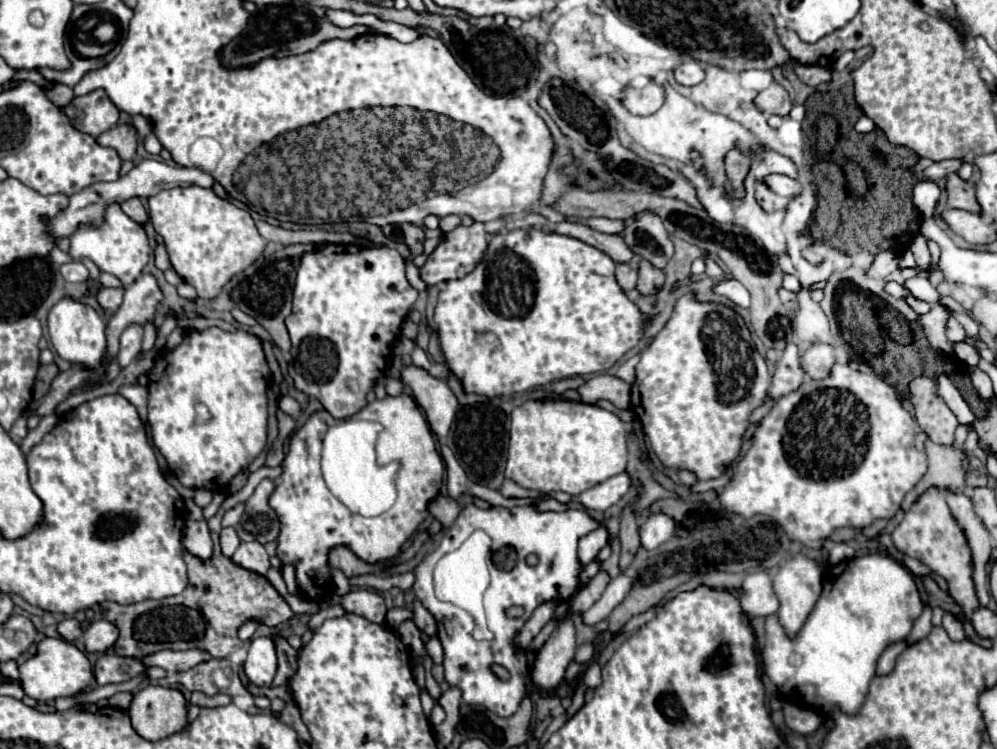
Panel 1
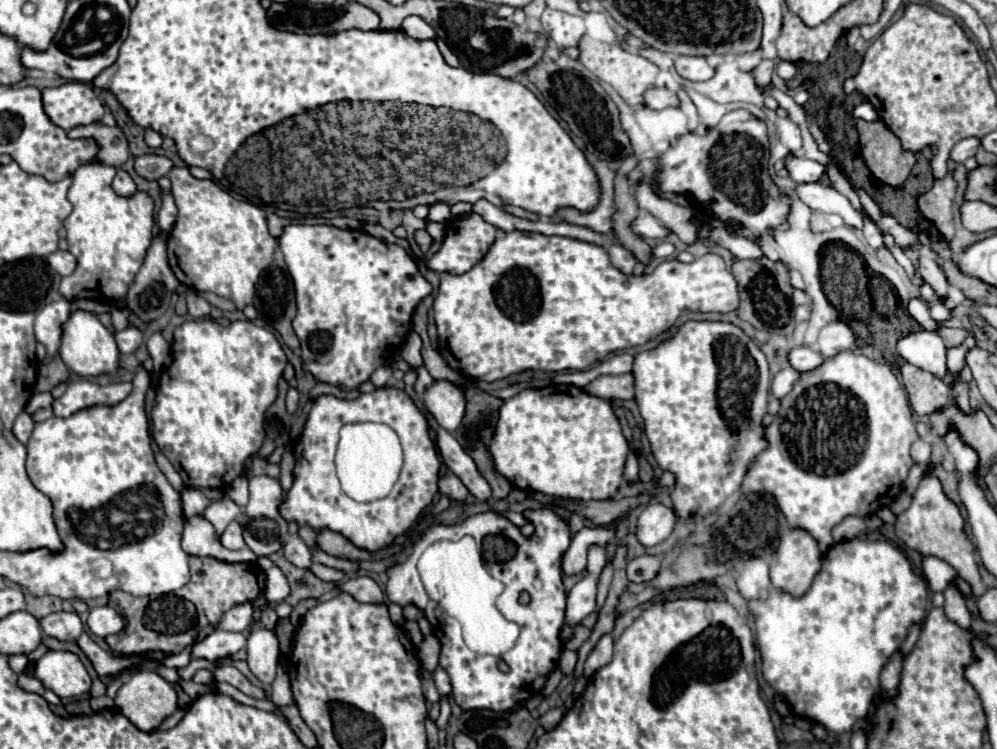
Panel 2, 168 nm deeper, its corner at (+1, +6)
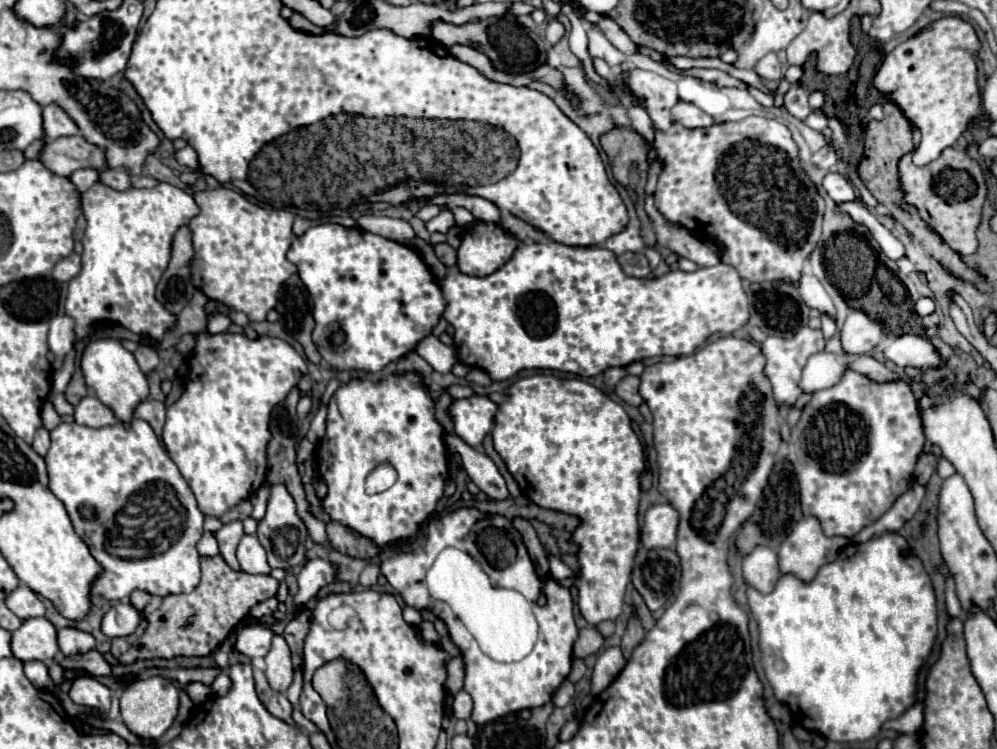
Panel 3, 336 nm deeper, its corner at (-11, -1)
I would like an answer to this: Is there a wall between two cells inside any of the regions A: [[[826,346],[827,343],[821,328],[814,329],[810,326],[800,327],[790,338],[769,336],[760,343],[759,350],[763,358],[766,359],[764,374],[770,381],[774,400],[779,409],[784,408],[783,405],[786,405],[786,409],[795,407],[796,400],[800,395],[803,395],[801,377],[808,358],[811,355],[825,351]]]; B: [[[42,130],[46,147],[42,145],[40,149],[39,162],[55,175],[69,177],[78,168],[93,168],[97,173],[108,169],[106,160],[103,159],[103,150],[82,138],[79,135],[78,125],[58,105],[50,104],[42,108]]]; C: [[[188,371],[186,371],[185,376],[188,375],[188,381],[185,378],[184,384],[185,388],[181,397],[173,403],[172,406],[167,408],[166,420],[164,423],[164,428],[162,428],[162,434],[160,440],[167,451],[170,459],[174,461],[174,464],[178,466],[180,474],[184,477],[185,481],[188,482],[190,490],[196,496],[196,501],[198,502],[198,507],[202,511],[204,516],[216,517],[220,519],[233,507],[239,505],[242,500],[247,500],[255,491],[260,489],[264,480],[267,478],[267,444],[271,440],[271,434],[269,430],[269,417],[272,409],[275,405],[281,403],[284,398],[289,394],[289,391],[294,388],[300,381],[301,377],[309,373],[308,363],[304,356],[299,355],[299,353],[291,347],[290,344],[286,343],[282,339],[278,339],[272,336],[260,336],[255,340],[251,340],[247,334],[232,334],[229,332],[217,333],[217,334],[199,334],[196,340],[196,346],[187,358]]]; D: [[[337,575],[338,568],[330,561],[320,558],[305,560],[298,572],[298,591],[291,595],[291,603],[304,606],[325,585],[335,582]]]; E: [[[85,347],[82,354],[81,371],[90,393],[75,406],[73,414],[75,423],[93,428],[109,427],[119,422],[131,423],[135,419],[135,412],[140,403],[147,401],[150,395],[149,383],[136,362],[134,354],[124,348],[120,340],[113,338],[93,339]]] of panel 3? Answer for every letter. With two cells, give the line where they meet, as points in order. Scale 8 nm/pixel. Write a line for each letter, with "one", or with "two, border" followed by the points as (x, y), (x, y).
A: one
B: two, border (78, 135), (69, 134), (45, 141)
C: one
D: one
E: two, border (90, 393), (111, 410), (118, 422)

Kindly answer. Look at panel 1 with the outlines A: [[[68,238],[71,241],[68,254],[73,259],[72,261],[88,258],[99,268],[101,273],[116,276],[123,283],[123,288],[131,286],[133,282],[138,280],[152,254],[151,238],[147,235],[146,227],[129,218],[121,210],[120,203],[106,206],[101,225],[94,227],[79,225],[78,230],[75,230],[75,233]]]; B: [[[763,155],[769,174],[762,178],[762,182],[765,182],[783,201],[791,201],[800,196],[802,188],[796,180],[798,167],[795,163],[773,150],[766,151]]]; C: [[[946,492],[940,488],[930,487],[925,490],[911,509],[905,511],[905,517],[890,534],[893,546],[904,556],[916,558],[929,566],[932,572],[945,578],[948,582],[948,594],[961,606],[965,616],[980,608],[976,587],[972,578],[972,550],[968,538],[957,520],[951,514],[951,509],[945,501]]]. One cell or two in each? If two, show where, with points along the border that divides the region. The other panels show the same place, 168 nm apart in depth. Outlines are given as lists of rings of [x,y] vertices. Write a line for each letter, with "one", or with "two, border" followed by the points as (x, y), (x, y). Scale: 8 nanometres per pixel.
A: one
B: two, border (769, 173), (782, 173), (795, 180)
C: one

